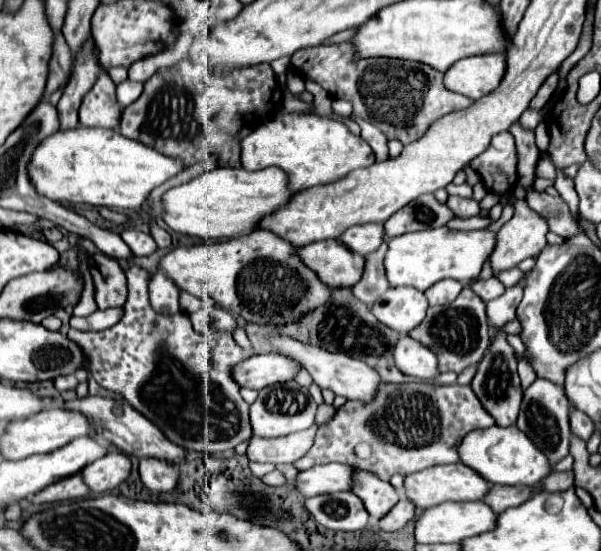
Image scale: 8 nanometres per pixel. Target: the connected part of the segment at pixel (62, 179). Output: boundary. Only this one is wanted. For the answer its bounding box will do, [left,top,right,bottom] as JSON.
[27,128,181,210]

